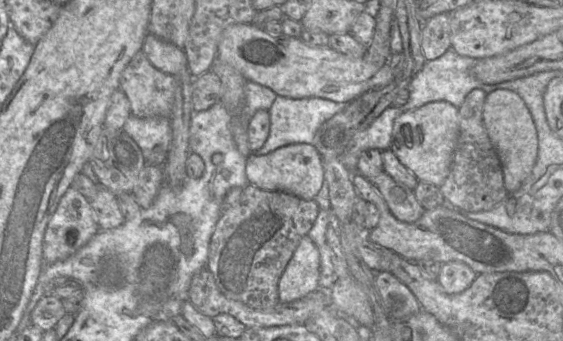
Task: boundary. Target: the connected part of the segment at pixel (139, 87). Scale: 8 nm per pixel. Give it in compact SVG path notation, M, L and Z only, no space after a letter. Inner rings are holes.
M142 51L123 70L119 88L129 99L132 115L171 117L176 78L157 69Z

